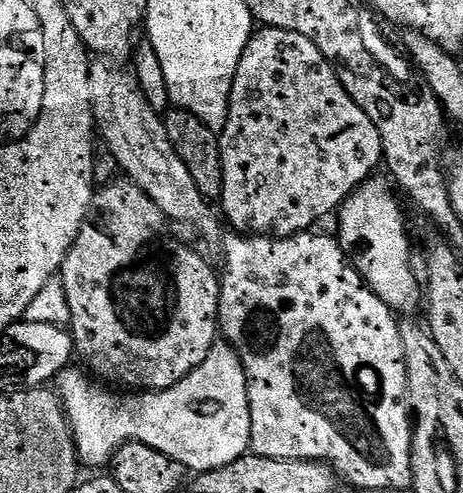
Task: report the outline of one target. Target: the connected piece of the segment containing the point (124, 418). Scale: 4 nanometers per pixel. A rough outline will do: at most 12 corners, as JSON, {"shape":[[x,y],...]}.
{"shape":[[216,343],[168,389],[82,368],[57,392],[84,466],[130,441],[196,474],[248,456],[243,360]]}

